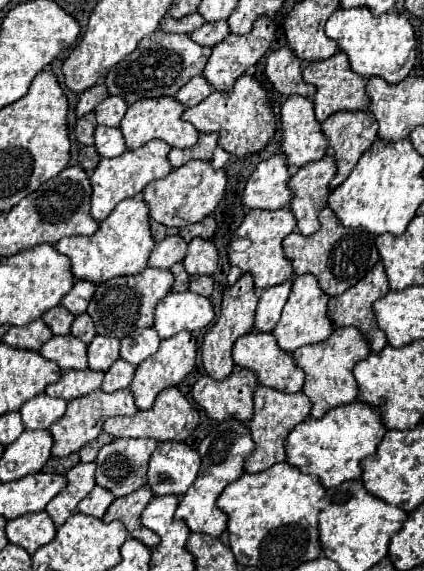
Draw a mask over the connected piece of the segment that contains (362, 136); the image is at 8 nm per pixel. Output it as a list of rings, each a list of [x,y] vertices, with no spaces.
[[[339,111],[321,123],[321,131],[337,163],[337,173],[329,183],[329,189],[335,189],[375,141],[375,119],[367,111]]]

